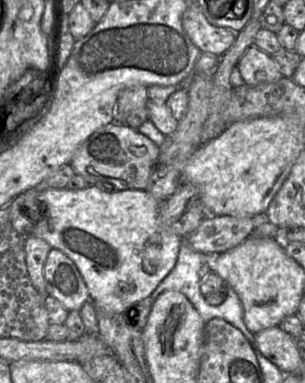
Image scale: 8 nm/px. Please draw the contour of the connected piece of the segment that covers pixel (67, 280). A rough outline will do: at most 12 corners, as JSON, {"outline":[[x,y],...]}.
{"outline":[[52,248],[44,266],[47,293],[68,310],[90,300],[75,263]]}

